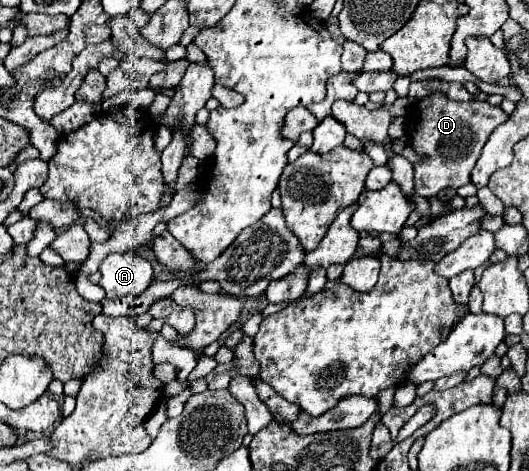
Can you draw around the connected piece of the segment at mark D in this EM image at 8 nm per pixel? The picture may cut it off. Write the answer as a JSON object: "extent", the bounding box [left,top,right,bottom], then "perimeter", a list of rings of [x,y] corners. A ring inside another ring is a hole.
{"extent":[406,91,508,197],"perimeter":[[[436,91],[428,97],[410,105],[408,111],[408,127],[406,135],[418,155],[426,155],[428,159],[414,163],[414,183],[416,193],[420,197],[436,197],[444,189],[460,189],[470,183],[470,171],[490,137],[490,133],[508,119],[508,115],[500,107],[492,107],[486,101],[458,103],[450,101],[444,93]]]}

